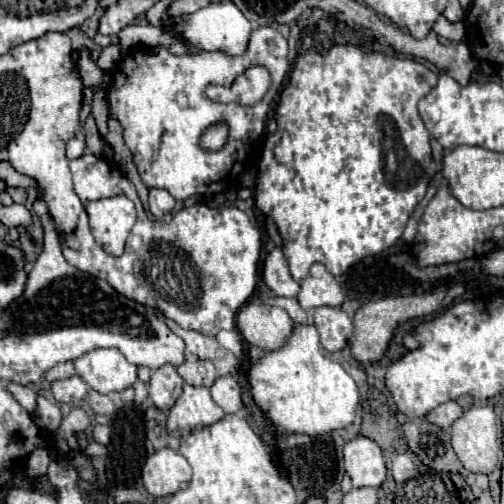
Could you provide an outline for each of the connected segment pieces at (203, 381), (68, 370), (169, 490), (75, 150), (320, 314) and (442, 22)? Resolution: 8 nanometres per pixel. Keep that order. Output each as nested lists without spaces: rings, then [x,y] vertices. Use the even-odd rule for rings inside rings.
[[[185,360],[177,372],[191,386],[211,386],[219,378],[215,366],[209,360]]]
[[[59,362],[55,364],[49,372],[47,372],[47,382],[53,382],[53,380],[61,380],[61,378],[69,378],[75,374],[75,366],[73,362]]]
[[[161,448],[147,456],[141,478],[149,494],[155,498],[167,498],[189,484],[191,466],[175,450]]]
[[[71,139],[71,142],[67,144],[67,158],[69,158],[69,160],[79,158],[79,156],[83,156],[85,149],[86,145],[83,140]]]
[[[317,308],[313,324],[321,336],[321,346],[327,352],[343,350],[353,334],[353,320],[341,308]]]
[[[439,16],[433,30],[447,38],[447,40],[455,40],[455,42],[461,42],[465,40],[465,24],[463,22],[449,22],[445,16]]]

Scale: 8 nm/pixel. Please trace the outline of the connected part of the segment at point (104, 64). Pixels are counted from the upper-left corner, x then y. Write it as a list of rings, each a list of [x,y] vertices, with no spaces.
[[[109,44],[103,48],[103,52],[99,54],[99,60],[97,60],[97,66],[99,68],[115,68],[117,62],[121,60],[123,56],[123,50],[119,44]]]

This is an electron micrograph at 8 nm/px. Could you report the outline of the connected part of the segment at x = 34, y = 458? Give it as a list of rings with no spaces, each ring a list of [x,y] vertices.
[[[37,448],[37,450],[29,456],[29,460],[27,460],[27,472],[29,472],[29,478],[35,480],[35,478],[39,478],[39,476],[45,476],[47,466],[49,466],[51,460],[53,460],[51,450]]]

